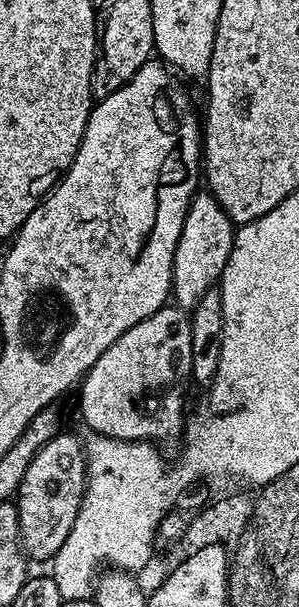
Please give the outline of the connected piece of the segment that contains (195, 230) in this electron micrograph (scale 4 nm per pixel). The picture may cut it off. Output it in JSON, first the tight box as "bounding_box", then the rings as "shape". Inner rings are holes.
{"bounding_box":[79,190,236,445],"shape":[[[196,190],[185,213],[173,257],[170,294],[173,301],[145,317],[145,321],[137,321],[133,329],[121,333],[81,380],[79,411],[94,434],[141,439],[156,445],[171,443],[182,436],[185,430],[183,402],[187,399],[187,383],[189,387],[192,382],[191,310],[209,288],[222,280],[236,230],[236,224],[210,191]]]}

